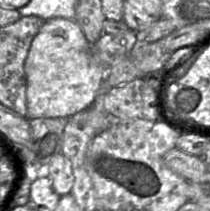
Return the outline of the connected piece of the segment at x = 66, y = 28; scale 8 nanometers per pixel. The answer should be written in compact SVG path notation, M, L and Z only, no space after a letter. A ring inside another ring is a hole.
M73 19L45 20L34 37L24 65L27 118L68 118L90 108L98 97L106 71L95 57L95 47Z

